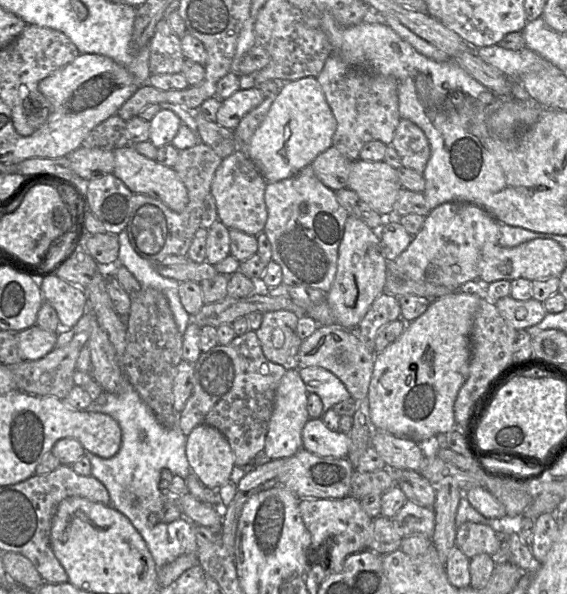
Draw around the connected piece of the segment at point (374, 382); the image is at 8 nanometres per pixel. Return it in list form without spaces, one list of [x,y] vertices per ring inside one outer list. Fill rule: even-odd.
[[[478,289],[456,290],[431,300],[427,310],[407,323],[403,333],[382,352],[375,354],[374,369],[368,391],[370,417],[378,429],[396,437],[409,438],[429,453],[440,449],[436,435],[455,429],[454,403],[458,392],[469,376],[470,331],[481,298]]]

